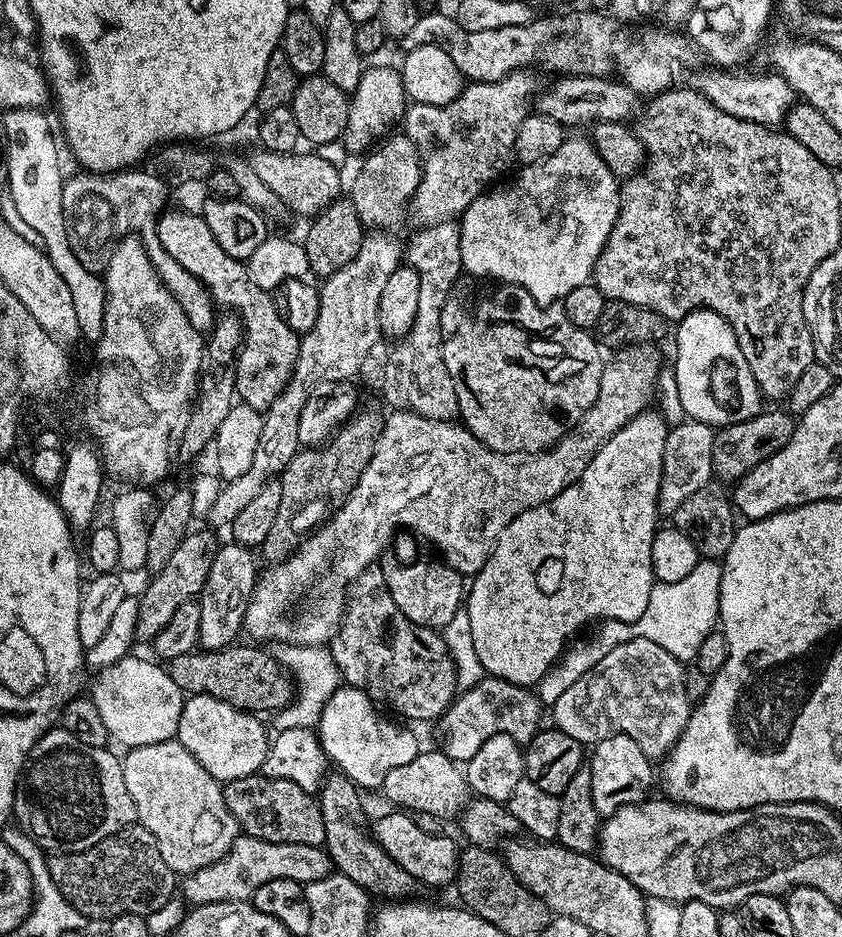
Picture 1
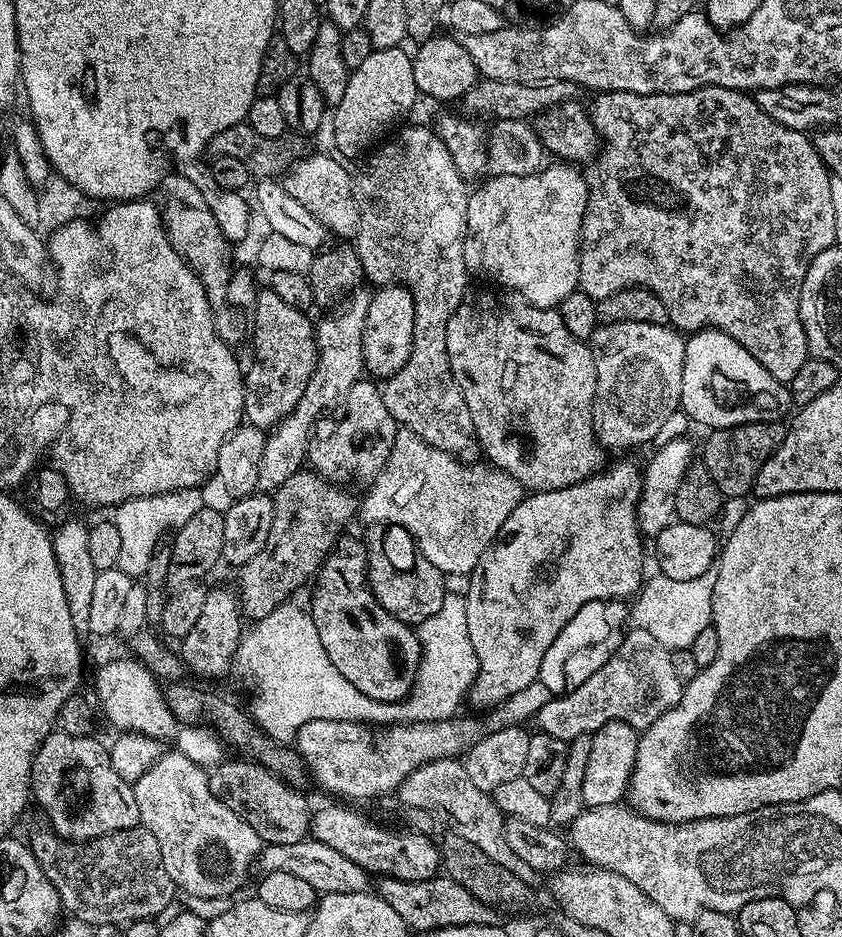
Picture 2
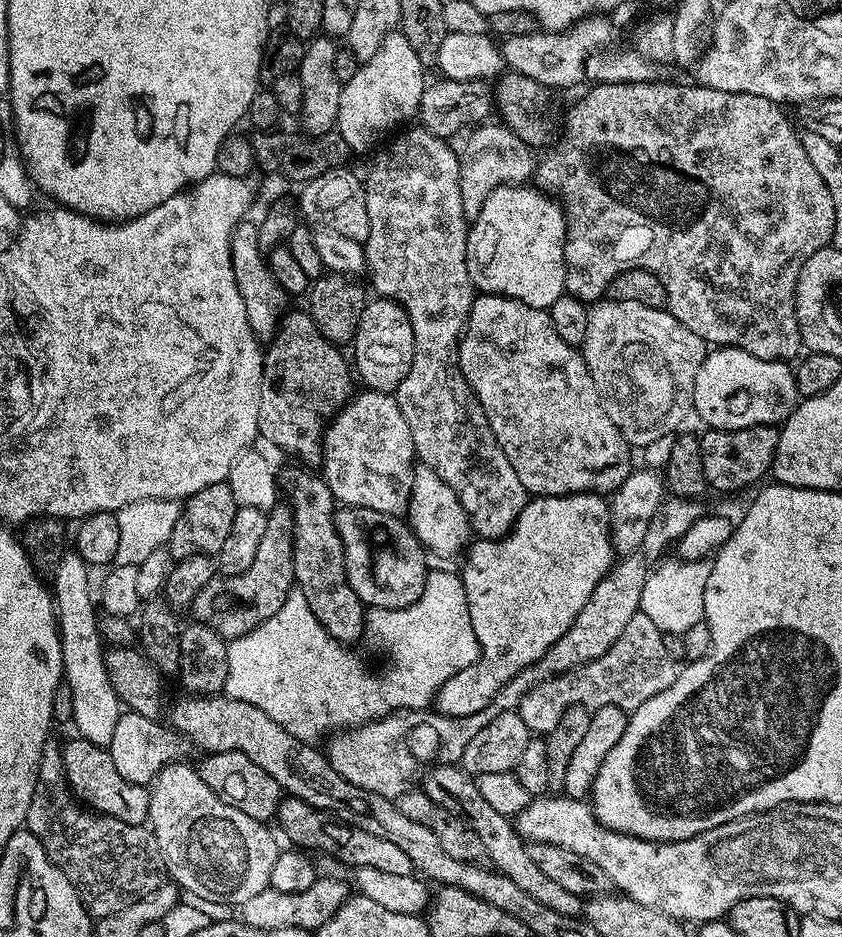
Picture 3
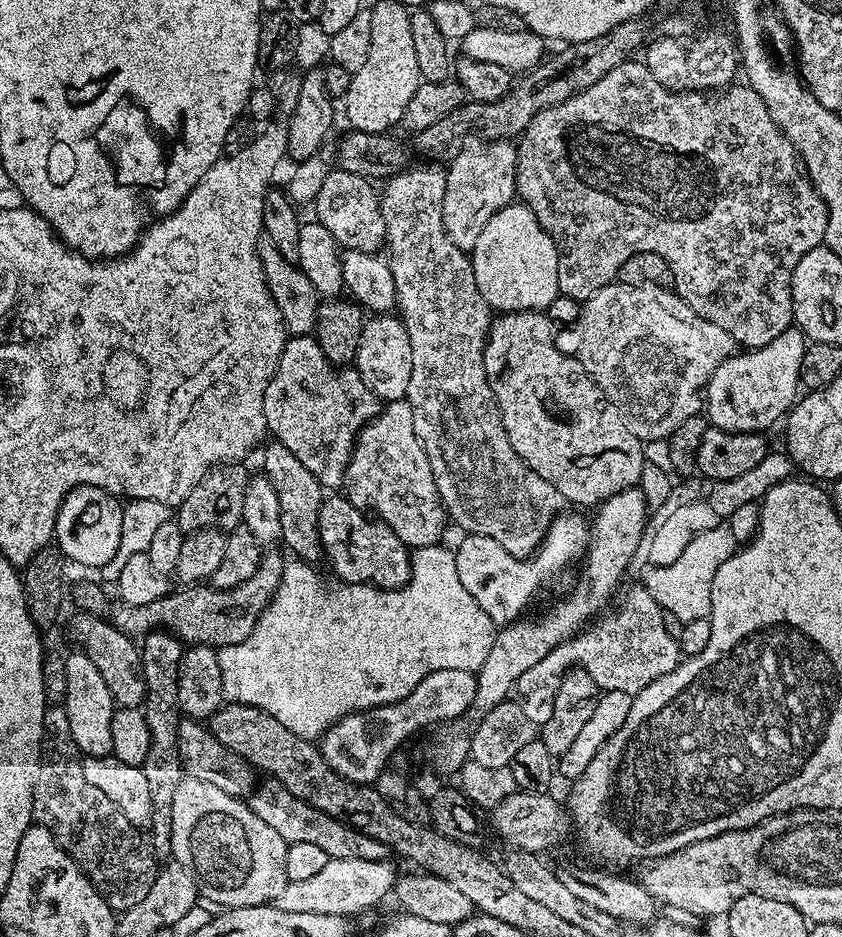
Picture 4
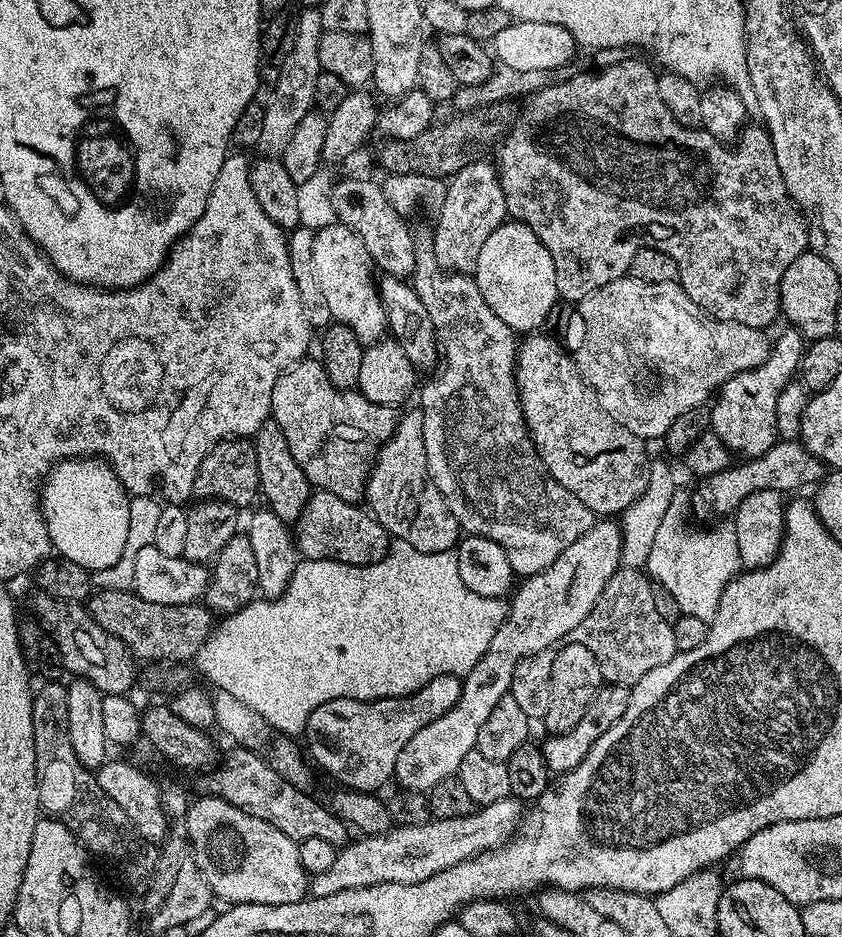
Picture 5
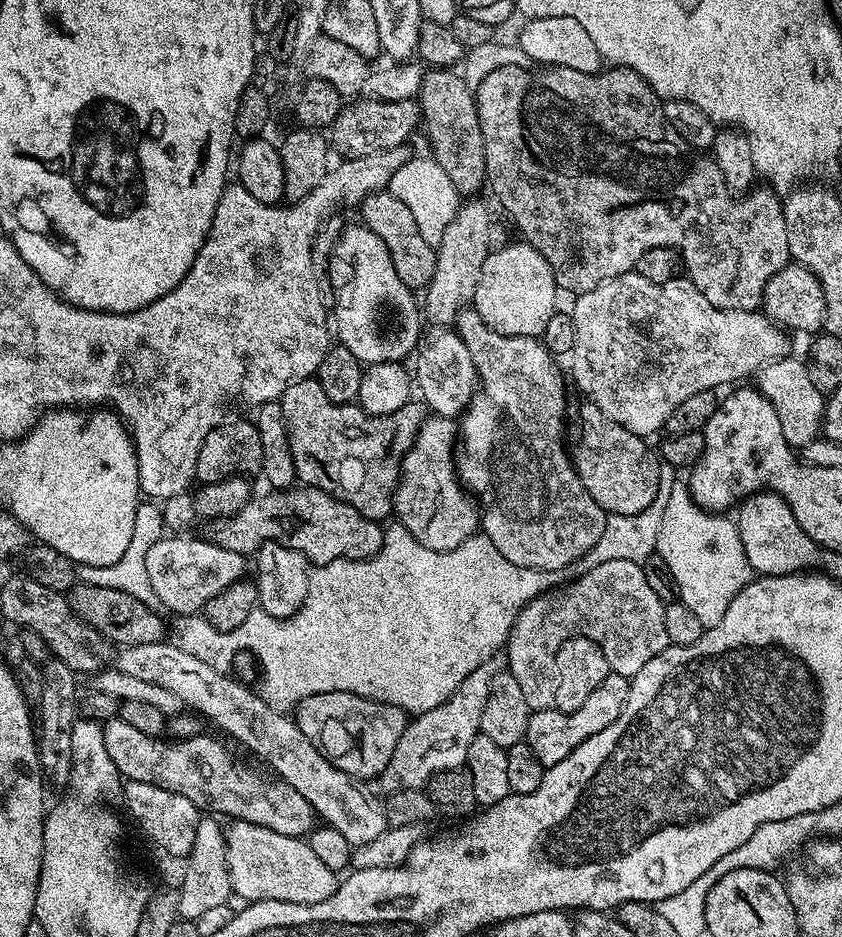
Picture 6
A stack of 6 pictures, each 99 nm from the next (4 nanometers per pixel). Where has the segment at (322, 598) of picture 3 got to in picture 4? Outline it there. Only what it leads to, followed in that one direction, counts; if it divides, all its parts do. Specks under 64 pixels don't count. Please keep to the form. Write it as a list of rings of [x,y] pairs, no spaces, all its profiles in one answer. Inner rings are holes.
[[[279,442],[272,445],[264,452],[264,468],[262,474],[274,486],[274,494],[278,494],[278,506],[282,510],[282,544],[292,551],[293,557],[309,562],[321,559],[322,549],[320,547],[320,511],[326,499],[325,489],[320,487],[318,478],[286,450],[286,446]]]

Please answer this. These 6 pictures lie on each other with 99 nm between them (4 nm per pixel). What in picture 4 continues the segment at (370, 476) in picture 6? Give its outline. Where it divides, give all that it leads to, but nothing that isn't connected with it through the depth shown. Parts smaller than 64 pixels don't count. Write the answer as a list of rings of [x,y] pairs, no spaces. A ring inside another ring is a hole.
[[[293,335],[284,343],[284,349],[280,355],[278,366],[274,370],[274,374],[270,378],[270,382],[264,391],[264,413],[266,414],[266,422],[268,423],[268,432],[271,433],[279,443],[286,446],[286,450],[290,450],[290,454],[294,454],[294,458],[298,458],[298,462],[302,462],[302,466],[306,466],[306,470],[310,470],[310,474],[314,474],[314,478],[318,478],[320,487],[325,490],[336,490],[344,484],[344,474],[348,471],[348,463],[352,457],[352,447],[356,444],[356,438],[360,435],[360,429],[364,427],[368,421],[372,420],[380,412],[382,402],[374,394],[374,390],[370,390],[370,386],[366,386],[366,382],[362,382],[362,378],[356,373],[355,367],[340,366],[332,364],[322,354],[322,346],[318,346],[315,335]]]

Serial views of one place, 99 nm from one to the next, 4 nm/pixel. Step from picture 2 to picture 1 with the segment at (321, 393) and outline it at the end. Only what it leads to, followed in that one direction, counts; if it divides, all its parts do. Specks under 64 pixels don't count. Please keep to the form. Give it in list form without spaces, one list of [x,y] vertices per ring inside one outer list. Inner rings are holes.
[[[372,230],[364,237],[360,243],[358,254],[342,270],[330,274],[323,281],[324,285],[319,285],[320,305],[318,306],[318,322],[310,326],[308,332],[300,336],[300,349],[296,365],[292,371],[292,377],[284,389],[276,395],[274,402],[268,405],[264,412],[262,422],[262,438],[258,438],[258,450],[254,450],[254,462],[250,462],[250,470],[242,474],[242,478],[234,478],[227,481],[219,492],[219,496],[214,502],[214,506],[207,514],[207,521],[216,526],[227,527],[238,516],[243,509],[262,490],[262,486],[268,480],[274,480],[284,471],[284,467],[294,458],[294,454],[300,451],[302,445],[298,438],[298,418],[302,414],[302,408],[306,406],[306,400],[322,382],[338,382],[339,380],[352,380],[360,372],[360,367],[368,360],[368,351],[382,340],[380,335],[380,323],[378,322],[378,298],[382,295],[382,286],[386,286],[386,281],[390,279],[390,274],[401,267],[402,264],[402,244],[392,236],[387,236],[387,231]]]

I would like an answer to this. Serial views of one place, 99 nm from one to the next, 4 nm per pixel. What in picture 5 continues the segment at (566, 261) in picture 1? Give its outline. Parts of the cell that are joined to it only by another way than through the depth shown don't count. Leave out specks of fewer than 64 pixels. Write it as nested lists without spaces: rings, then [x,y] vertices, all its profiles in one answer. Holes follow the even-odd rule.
[[[509,219],[498,226],[482,246],[474,273],[474,282],[486,298],[486,306],[517,334],[532,334],[543,329],[550,310],[558,302],[556,271],[550,250],[538,242],[530,226]]]

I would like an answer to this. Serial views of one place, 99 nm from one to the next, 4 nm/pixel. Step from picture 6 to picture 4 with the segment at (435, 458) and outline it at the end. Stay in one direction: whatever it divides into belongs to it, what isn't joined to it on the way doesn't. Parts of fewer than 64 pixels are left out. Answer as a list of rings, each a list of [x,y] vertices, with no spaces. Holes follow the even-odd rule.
[[[408,399],[390,400],[360,429],[348,471],[344,474],[346,498],[356,507],[371,510],[381,524],[390,526],[409,549],[441,543],[446,513],[426,458],[426,450],[414,434],[414,414]]]

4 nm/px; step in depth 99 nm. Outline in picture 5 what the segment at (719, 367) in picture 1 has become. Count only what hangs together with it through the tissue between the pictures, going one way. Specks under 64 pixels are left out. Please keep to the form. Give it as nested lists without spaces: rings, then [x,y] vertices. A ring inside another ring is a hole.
[[[788,326],[785,329],[785,332],[774,340],[768,357],[758,367],[730,378],[721,386],[719,392],[715,393],[714,403],[710,408],[710,431],[718,434],[729,452],[737,457],[761,456],[777,442],[778,394],[797,375],[800,357],[804,355],[806,347],[804,337],[795,328]]]

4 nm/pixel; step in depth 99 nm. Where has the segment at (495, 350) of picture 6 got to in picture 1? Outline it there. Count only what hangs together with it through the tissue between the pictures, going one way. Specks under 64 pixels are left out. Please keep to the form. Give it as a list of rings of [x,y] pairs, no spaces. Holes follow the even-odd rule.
[[[396,135],[385,139],[379,147],[369,151],[361,159],[365,160],[361,162],[360,169],[352,180],[350,198],[354,202],[358,218],[366,226],[388,226],[384,224],[390,223],[403,208],[405,211],[409,207],[412,195],[420,184],[422,171],[420,153],[415,143],[407,136]],[[445,222],[421,227],[406,240],[406,264],[420,279],[418,314],[414,326],[395,341],[392,353],[384,364],[384,400],[392,410],[417,412],[426,418],[452,420],[457,415],[454,382],[442,358],[442,306],[453,285],[462,276],[460,263],[460,229]]]

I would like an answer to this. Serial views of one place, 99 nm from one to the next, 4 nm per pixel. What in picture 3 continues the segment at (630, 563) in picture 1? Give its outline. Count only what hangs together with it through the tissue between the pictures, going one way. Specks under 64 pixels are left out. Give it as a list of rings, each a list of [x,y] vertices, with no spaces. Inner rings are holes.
[[[575,492],[569,496],[529,499],[507,536],[498,540],[480,538],[469,543],[463,557],[462,579],[468,609],[475,614],[472,625],[480,637],[480,658],[466,666],[466,670],[454,674],[454,678],[447,680],[437,690],[435,711],[443,716],[466,718],[470,714],[478,714],[478,710],[486,710],[494,694],[502,691],[520,671],[542,659],[554,642],[558,642],[570,630],[579,611],[594,593],[594,588],[611,571],[614,565],[612,556],[612,510],[609,501],[599,492]]]

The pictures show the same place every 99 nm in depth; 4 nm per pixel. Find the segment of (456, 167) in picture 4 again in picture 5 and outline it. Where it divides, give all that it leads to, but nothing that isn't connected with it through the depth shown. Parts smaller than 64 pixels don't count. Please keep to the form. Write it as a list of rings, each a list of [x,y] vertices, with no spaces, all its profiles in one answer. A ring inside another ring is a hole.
[[[487,159],[475,160],[472,164],[467,164],[462,170],[458,170],[447,181],[444,190],[444,200],[438,206],[440,217],[436,220],[436,233],[430,237],[430,243],[434,254],[438,258],[441,268],[465,274],[475,273],[478,254],[482,251],[482,246],[498,226],[505,223],[508,216],[506,198],[502,194],[502,182],[495,163],[487,164]]]

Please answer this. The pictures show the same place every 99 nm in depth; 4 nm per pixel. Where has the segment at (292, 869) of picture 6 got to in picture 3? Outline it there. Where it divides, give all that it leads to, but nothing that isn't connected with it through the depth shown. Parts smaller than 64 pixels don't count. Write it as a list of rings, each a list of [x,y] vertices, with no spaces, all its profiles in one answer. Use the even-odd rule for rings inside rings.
[[[167,764],[150,785],[147,823],[158,838],[164,871],[187,895],[197,896],[192,898],[205,905],[245,904],[254,894],[269,888],[274,858],[282,851],[281,845],[276,845],[265,821],[249,818],[242,810],[222,802],[190,765]]]

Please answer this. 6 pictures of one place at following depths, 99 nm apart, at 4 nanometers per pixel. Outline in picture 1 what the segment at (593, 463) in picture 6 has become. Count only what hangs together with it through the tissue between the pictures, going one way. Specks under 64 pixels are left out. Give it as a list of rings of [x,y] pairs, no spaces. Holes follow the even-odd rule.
[[[461,278],[457,280],[450,290],[446,302],[442,306],[442,358],[446,362],[446,370],[450,370],[450,378],[454,382],[454,394],[456,395],[456,411],[468,431],[475,434],[481,442],[490,450],[495,452],[522,452],[525,450],[540,450],[545,447],[544,439],[548,436],[548,427],[557,420],[563,426],[571,426],[581,420],[586,414],[586,410],[598,398],[600,389],[600,379],[604,373],[605,357],[600,357],[602,353],[601,345],[595,335],[587,328],[574,326],[570,318],[566,318],[563,303],[539,304],[522,290],[513,284],[497,283],[493,292],[488,292],[480,300],[480,288],[475,279]]]

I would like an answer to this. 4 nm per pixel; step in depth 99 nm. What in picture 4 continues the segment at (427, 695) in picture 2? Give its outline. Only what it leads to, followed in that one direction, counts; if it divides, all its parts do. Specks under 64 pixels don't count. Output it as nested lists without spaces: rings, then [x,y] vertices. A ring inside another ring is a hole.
[[[443,543],[431,544],[425,548],[415,549],[411,553],[412,573],[408,583],[401,588],[375,588],[373,584],[345,584],[339,578],[332,578],[327,584],[322,573],[316,569],[315,563],[299,558],[292,558],[285,563],[282,570],[282,582],[274,594],[274,598],[266,606],[266,610],[258,618],[250,638],[246,642],[226,646],[216,653],[218,666],[222,666],[222,690],[225,701],[234,704],[245,704],[261,708],[270,718],[278,718],[286,730],[298,734],[303,740],[319,741],[324,731],[334,722],[355,712],[366,712],[370,708],[381,708],[383,704],[393,704],[406,698],[432,672],[474,672],[480,671],[482,662],[486,662],[486,654],[490,654],[490,646],[494,646],[494,638],[498,631],[497,625],[492,625],[493,613],[482,610],[474,598],[470,598],[470,590],[462,586],[462,578],[458,578],[456,558],[451,547],[444,548]]]

